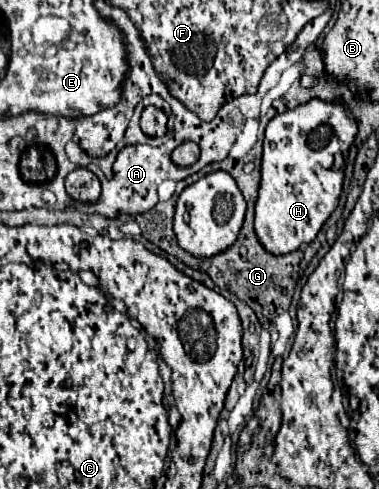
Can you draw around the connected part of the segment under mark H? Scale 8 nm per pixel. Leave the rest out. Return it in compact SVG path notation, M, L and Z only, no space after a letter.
M310 99L272 117L266 127L262 181L256 201L256 235L266 251L284 255L296 251L302 243L314 241L324 221L336 209L344 169L334 167L334 155L348 155L358 135L358 121L344 103Z

